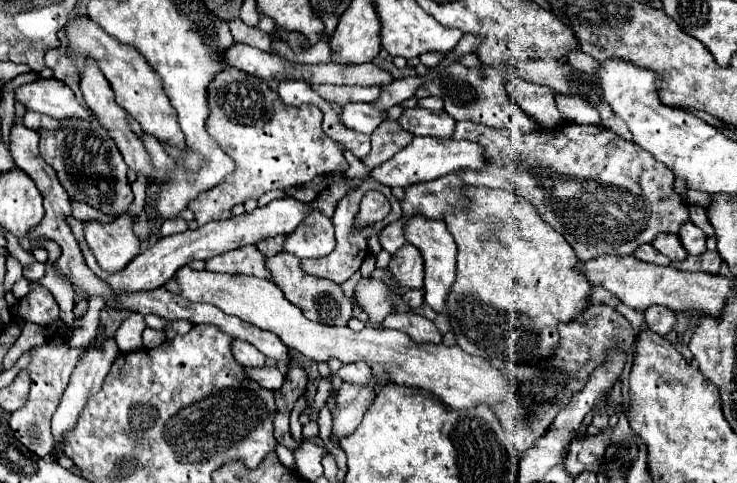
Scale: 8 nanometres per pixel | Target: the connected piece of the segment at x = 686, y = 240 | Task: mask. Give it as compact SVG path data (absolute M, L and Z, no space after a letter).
M691 221L681 225L679 239L681 239L683 247L689 251L689 255L701 255L707 249L705 247L705 233L701 229L697 229L697 225L693 225Z

